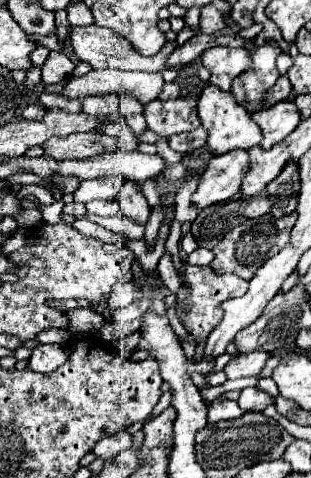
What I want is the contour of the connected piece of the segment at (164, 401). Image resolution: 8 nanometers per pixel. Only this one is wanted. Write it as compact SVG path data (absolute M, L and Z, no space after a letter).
M171 391L163 393L159 399L159 402L157 403L157 405L155 406L155 408L152 411L152 416L149 416L149 418L146 418L145 420L139 421L139 422L141 422L141 424L143 424L143 426L144 426L145 422L150 420L151 418L154 418L155 416L158 416L161 412L163 412L163 410L165 408L169 407L171 400L172 400L172 392Z

